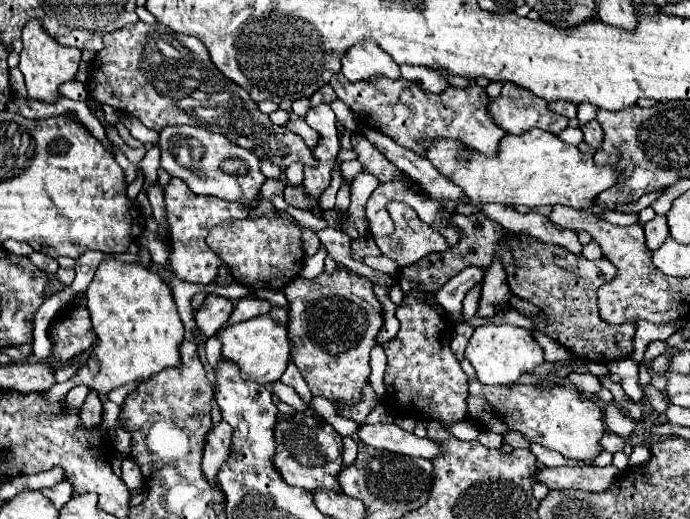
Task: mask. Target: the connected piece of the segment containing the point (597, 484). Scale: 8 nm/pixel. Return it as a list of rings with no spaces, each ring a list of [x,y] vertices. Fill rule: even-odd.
[[[614,465],[608,467],[552,467],[536,473],[536,479],[548,489],[584,489],[590,493],[602,493],[612,487],[620,473],[614,473]]]

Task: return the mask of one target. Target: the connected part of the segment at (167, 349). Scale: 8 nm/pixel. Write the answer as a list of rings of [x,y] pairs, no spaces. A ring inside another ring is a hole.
[[[102,261],[92,283],[88,285],[86,301],[98,343],[86,361],[86,369],[82,367],[74,377],[52,385],[52,389],[44,393],[50,397],[48,401],[62,399],[76,385],[86,385],[98,391],[100,399],[106,399],[116,387],[148,381],[162,369],[178,367],[184,325],[176,311],[172,291],[160,275],[138,263]]]

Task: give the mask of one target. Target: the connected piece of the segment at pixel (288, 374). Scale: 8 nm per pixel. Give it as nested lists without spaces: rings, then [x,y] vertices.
[[[290,361],[290,365],[288,365],[288,369],[284,371],[284,375],[280,377],[280,381],[282,381],[284,385],[294,387],[294,389],[298,391],[298,395],[304,399],[304,403],[310,403],[312,393],[310,393],[310,389],[308,389],[306,381],[300,377],[300,373],[298,373],[298,369],[296,369],[296,365],[294,365],[292,361]]]

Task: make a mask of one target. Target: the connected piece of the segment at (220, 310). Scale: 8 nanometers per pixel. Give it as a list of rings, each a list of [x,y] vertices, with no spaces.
[[[208,295],[196,313],[196,325],[210,337],[214,335],[230,317],[232,313],[232,303],[226,297],[220,295]]]

